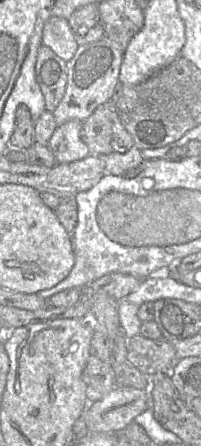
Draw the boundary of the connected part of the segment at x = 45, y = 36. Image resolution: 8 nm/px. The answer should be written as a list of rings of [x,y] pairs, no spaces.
[[[57,16],[49,18],[45,23],[42,32],[42,45],[49,47],[65,62],[73,58],[79,47],[68,21]]]

